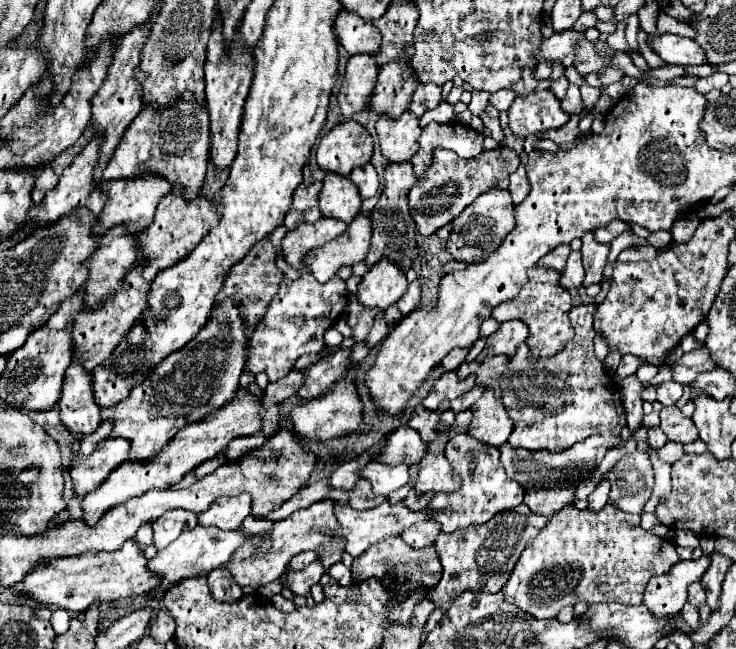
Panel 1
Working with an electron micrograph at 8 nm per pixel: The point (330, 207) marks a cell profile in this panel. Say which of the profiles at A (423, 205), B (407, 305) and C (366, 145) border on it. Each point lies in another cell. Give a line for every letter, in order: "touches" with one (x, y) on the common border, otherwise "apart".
A: apart
B: apart
C: touches (337, 174)

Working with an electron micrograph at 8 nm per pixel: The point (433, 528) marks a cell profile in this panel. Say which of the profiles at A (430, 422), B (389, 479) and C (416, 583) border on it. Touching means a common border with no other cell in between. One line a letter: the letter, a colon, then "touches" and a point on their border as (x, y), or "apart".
A: apart
B: apart
C: touches (411, 545)

